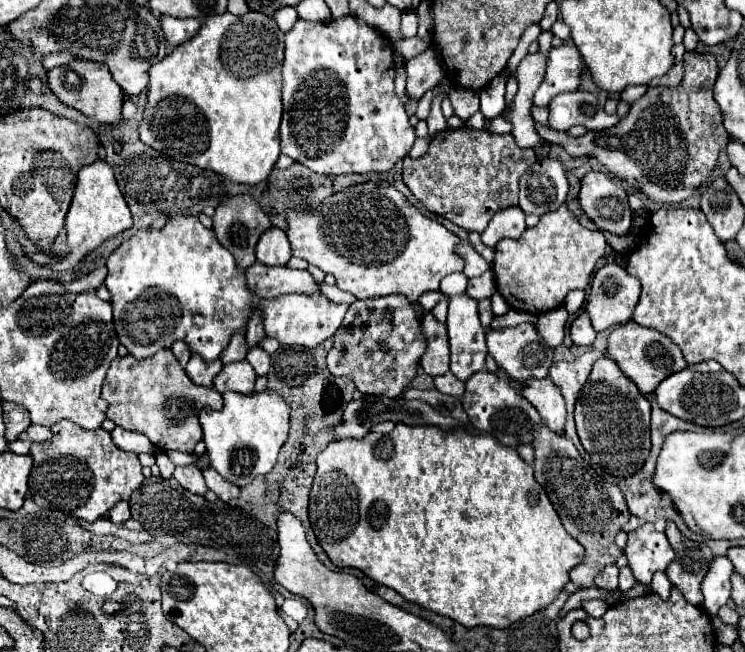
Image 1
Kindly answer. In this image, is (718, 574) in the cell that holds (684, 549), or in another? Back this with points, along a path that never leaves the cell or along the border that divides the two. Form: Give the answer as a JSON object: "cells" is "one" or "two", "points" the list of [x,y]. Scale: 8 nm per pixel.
{"cells":"two","points":[[702,607],[704,602],[704,596],[701,592],[700,585],[701,582],[705,579],[707,572],[709,571],[714,555]]}

